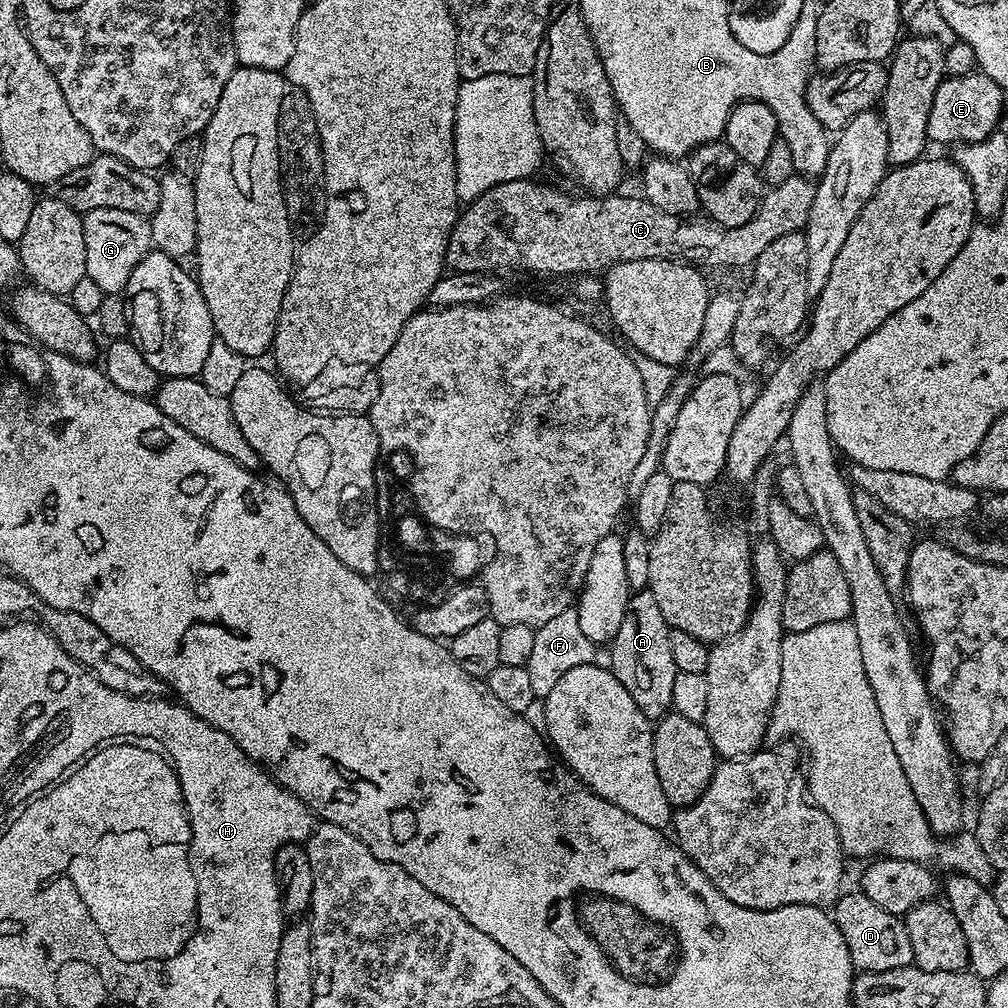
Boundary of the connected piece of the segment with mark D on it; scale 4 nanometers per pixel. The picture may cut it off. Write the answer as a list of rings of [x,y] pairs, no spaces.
[[[859,890],[845,891],[831,909],[830,915],[836,921],[842,938],[846,938],[846,950],[850,950],[853,969],[860,972],[881,972],[906,968],[912,964],[914,946],[910,946],[910,934],[901,917],[874,906]]]

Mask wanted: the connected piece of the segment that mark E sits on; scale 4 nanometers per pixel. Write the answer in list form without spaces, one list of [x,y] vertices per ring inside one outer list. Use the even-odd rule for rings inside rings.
[[[977,70],[969,76],[948,76],[934,90],[934,106],[930,106],[928,138],[933,145],[963,146],[978,144],[997,131],[1000,115],[1004,112],[1006,94],[998,82]]]

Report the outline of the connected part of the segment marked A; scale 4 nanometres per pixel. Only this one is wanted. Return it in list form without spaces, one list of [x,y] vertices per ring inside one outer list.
[[[648,590],[633,591],[628,597],[622,626],[618,626],[618,634],[610,641],[610,649],[612,648],[610,670],[614,674],[614,678],[618,678],[618,682],[622,682],[622,686],[626,686],[630,698],[634,698],[634,702],[638,702],[638,710],[642,710],[642,714],[646,714],[648,719],[653,722],[668,715],[674,698],[674,678],[677,670],[674,666],[674,658],[670,654],[670,634],[672,631],[666,620],[662,618],[661,610],[658,610],[654,594]]]

